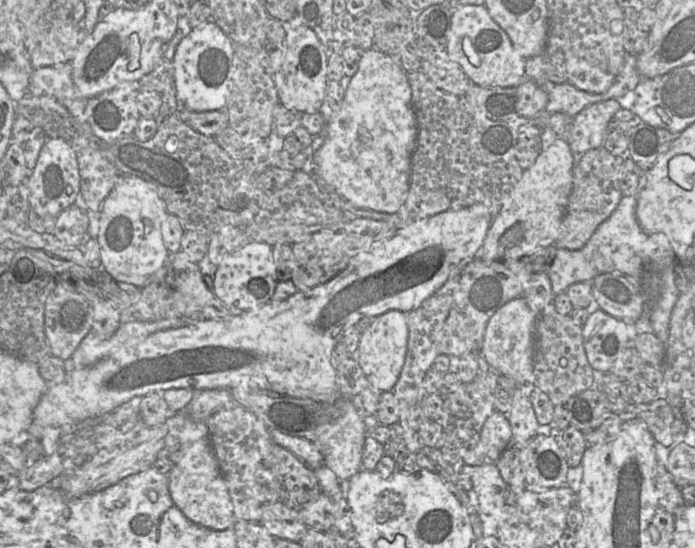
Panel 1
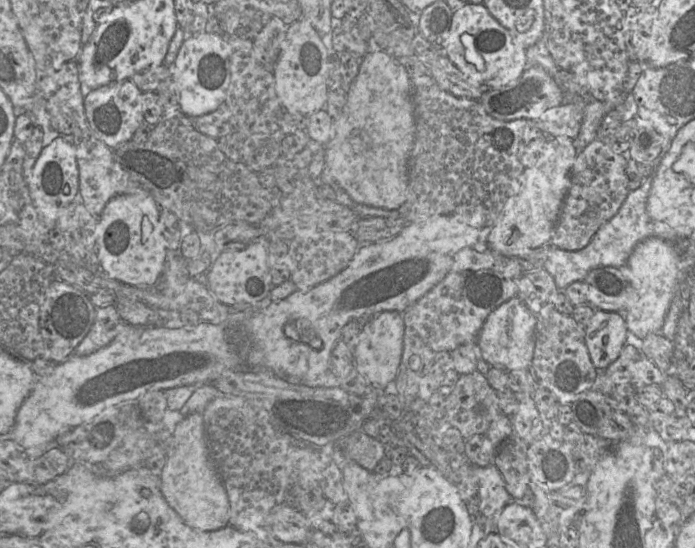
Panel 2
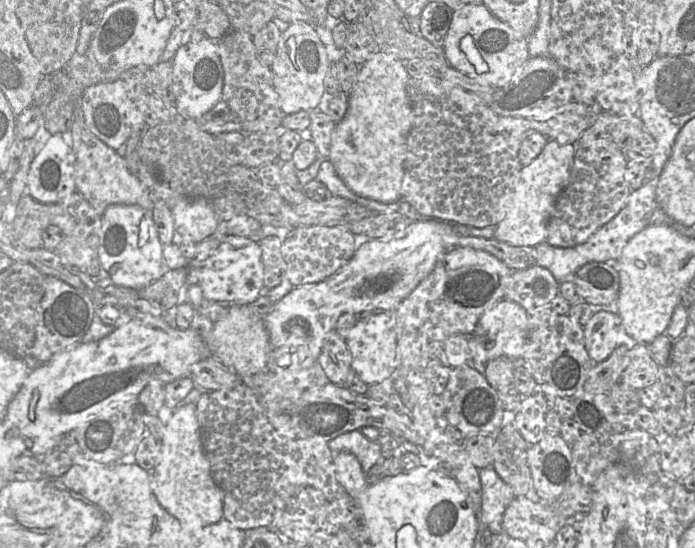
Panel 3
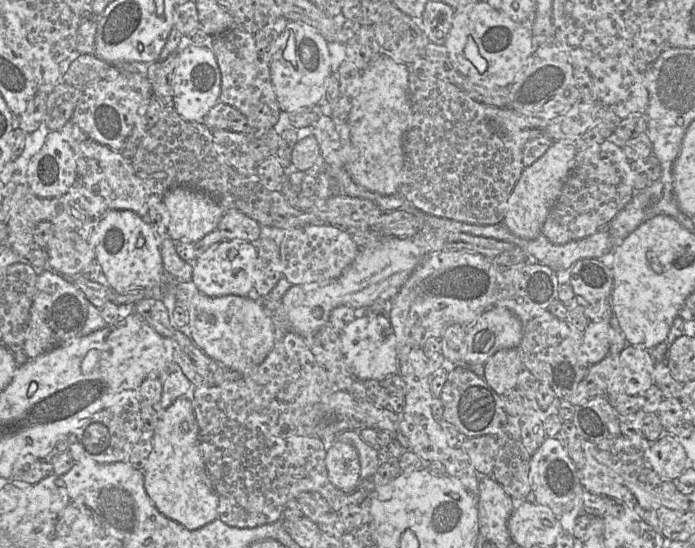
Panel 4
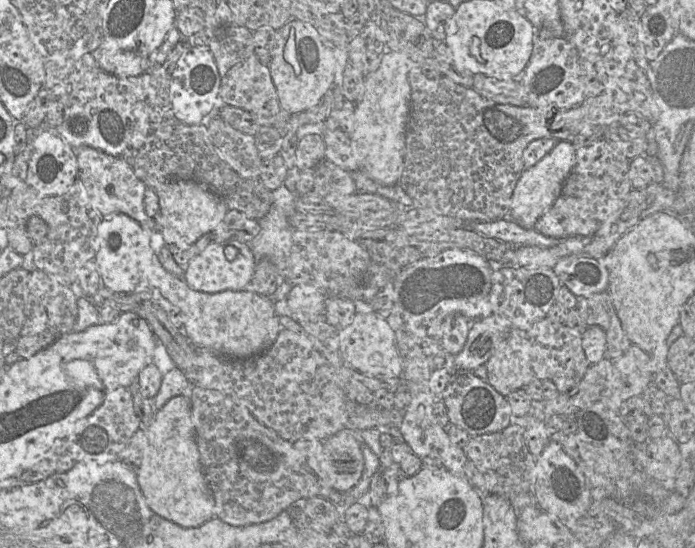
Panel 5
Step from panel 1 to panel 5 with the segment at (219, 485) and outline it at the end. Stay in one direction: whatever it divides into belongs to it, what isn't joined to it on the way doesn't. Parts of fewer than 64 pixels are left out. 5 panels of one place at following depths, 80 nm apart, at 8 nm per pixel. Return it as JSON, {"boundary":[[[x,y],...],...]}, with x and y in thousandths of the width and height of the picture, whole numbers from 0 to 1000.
{"boundary":[[[260,719],[224,750],[209,783],[209,821],[196,859],[213,923],[229,942],[262,962],[285,962],[309,942],[305,896],[292,863],[276,766],[275,735]]]}

